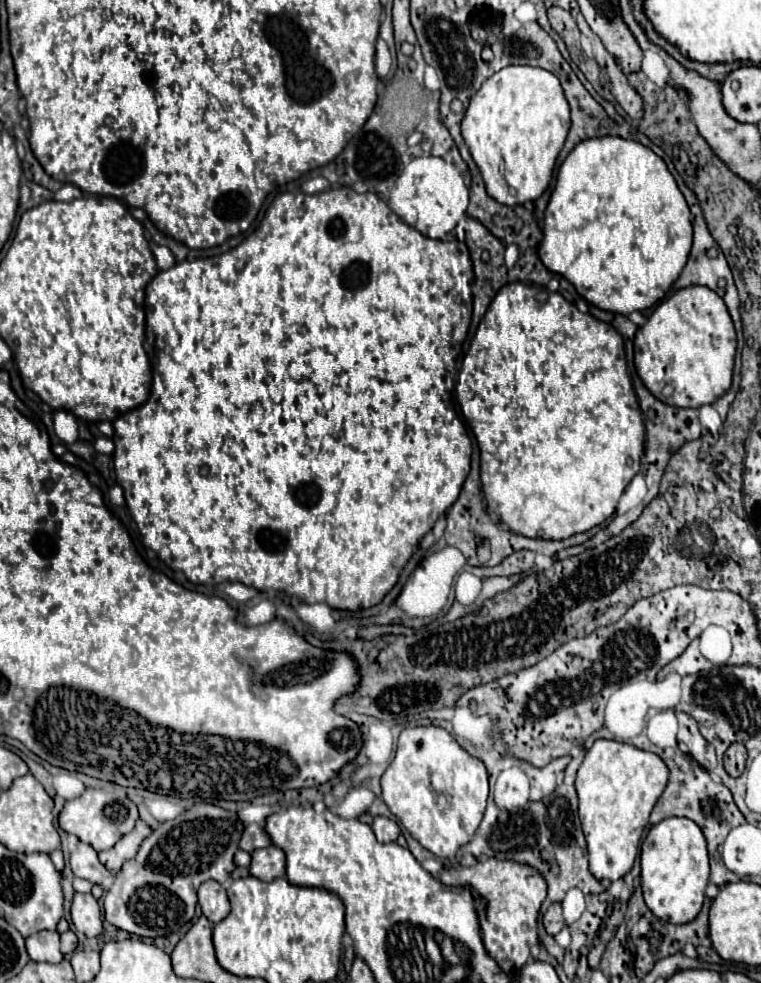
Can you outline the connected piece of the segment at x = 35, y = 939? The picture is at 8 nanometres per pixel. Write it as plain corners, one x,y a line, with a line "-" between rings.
39,931
31,935
27,941
27,953
33,961
59,963
63,953
59,951
59,933
57,931

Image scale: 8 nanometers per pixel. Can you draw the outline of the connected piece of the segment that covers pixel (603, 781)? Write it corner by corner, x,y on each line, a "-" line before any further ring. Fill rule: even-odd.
597,739
587,751
575,787
579,793
579,819
589,845
589,869
599,881
617,881
631,871
643,829
667,781
669,769
661,757
629,743

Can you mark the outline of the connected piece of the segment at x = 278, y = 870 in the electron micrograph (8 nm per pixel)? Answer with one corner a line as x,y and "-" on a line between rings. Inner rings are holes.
269,845
265,849
257,849
251,853
251,875
261,881
273,881
277,877
285,875
285,861
283,851
275,845

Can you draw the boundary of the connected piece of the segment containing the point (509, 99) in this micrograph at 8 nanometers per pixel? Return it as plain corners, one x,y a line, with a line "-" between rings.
509,65
493,73
471,97
461,133
483,175
487,193
513,207
539,199
549,187
569,127
569,103
559,79
541,67

